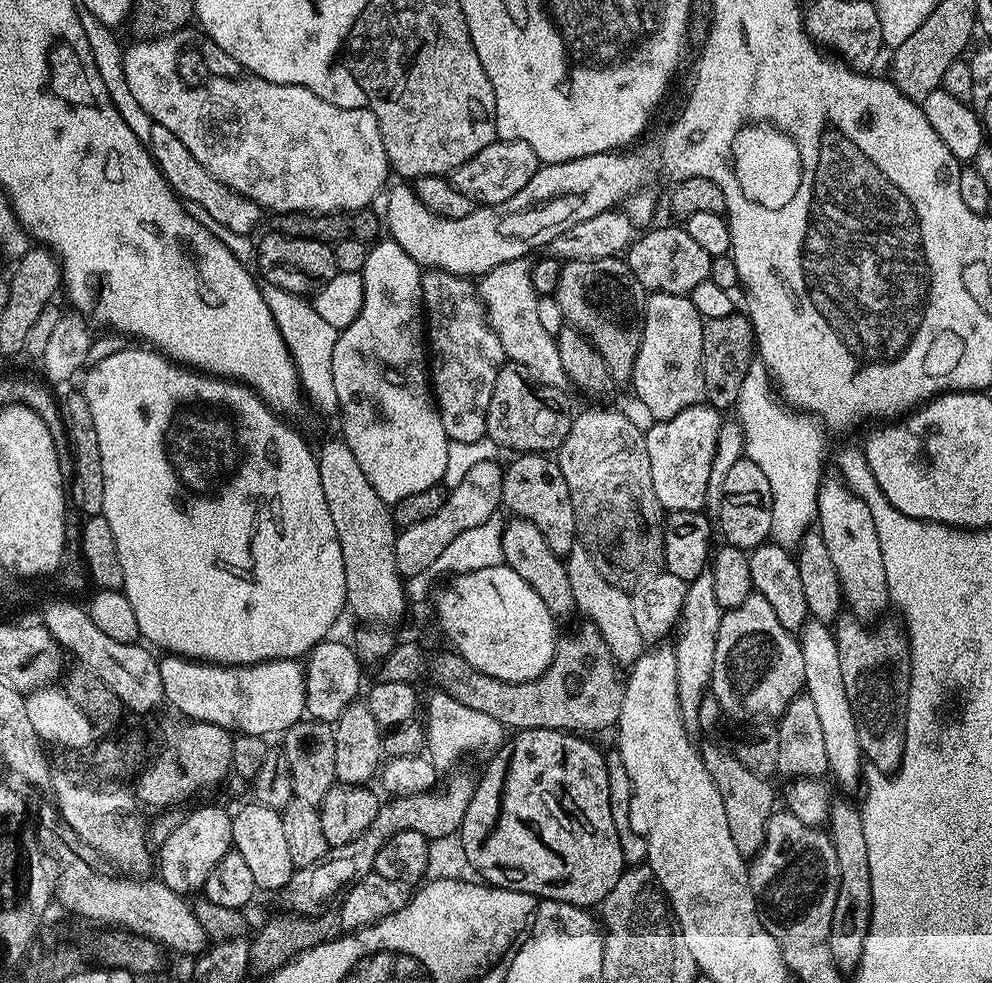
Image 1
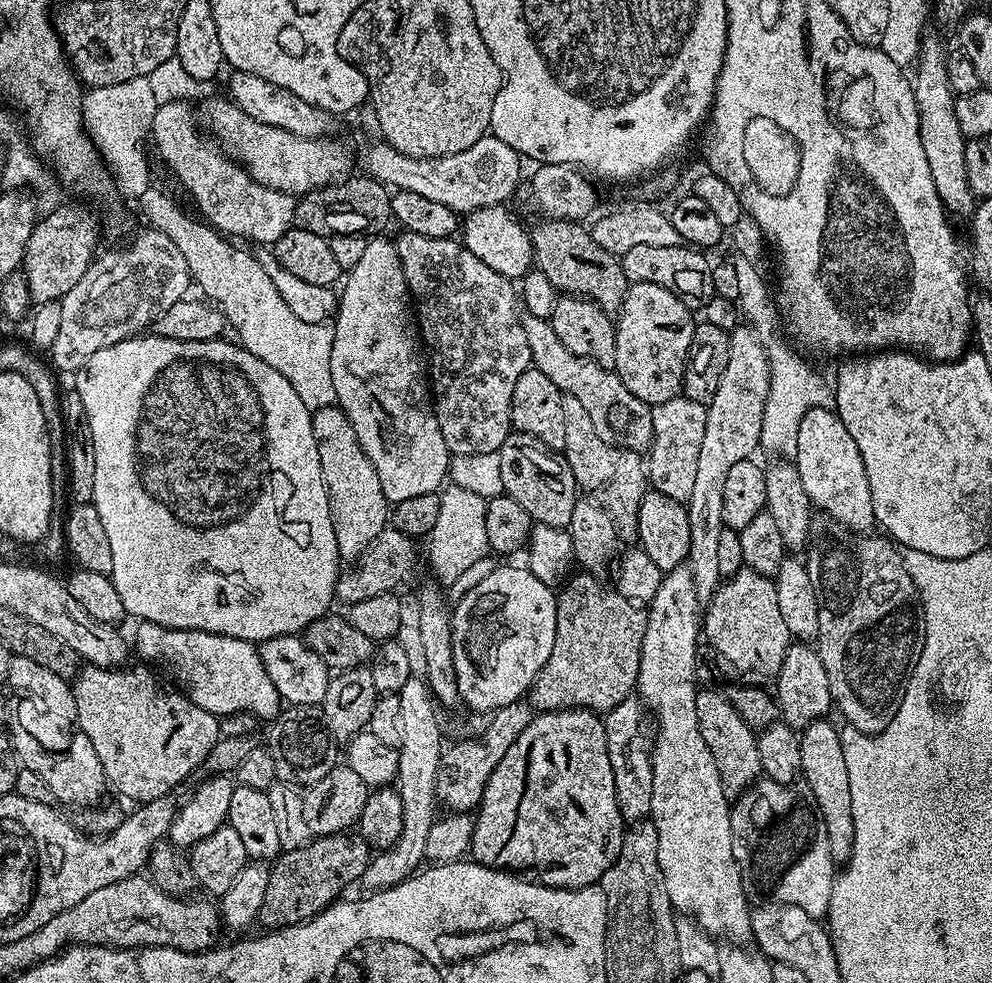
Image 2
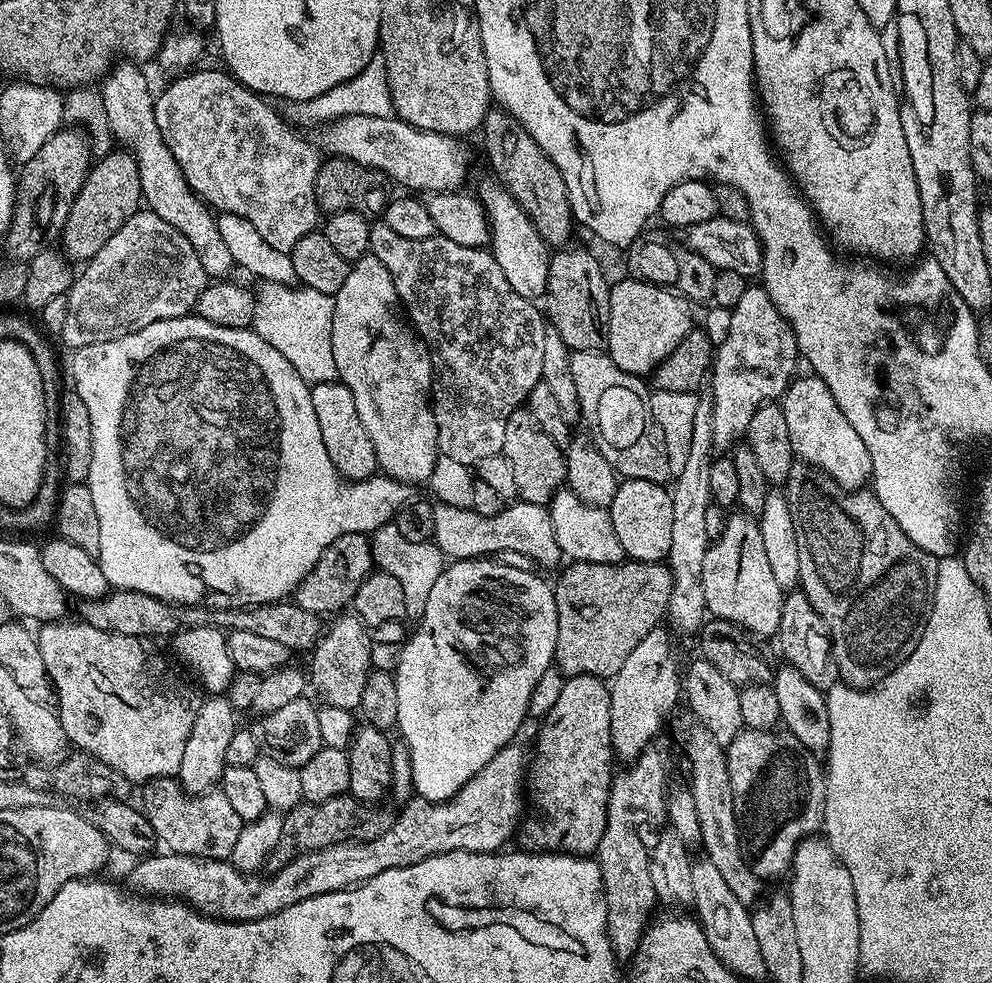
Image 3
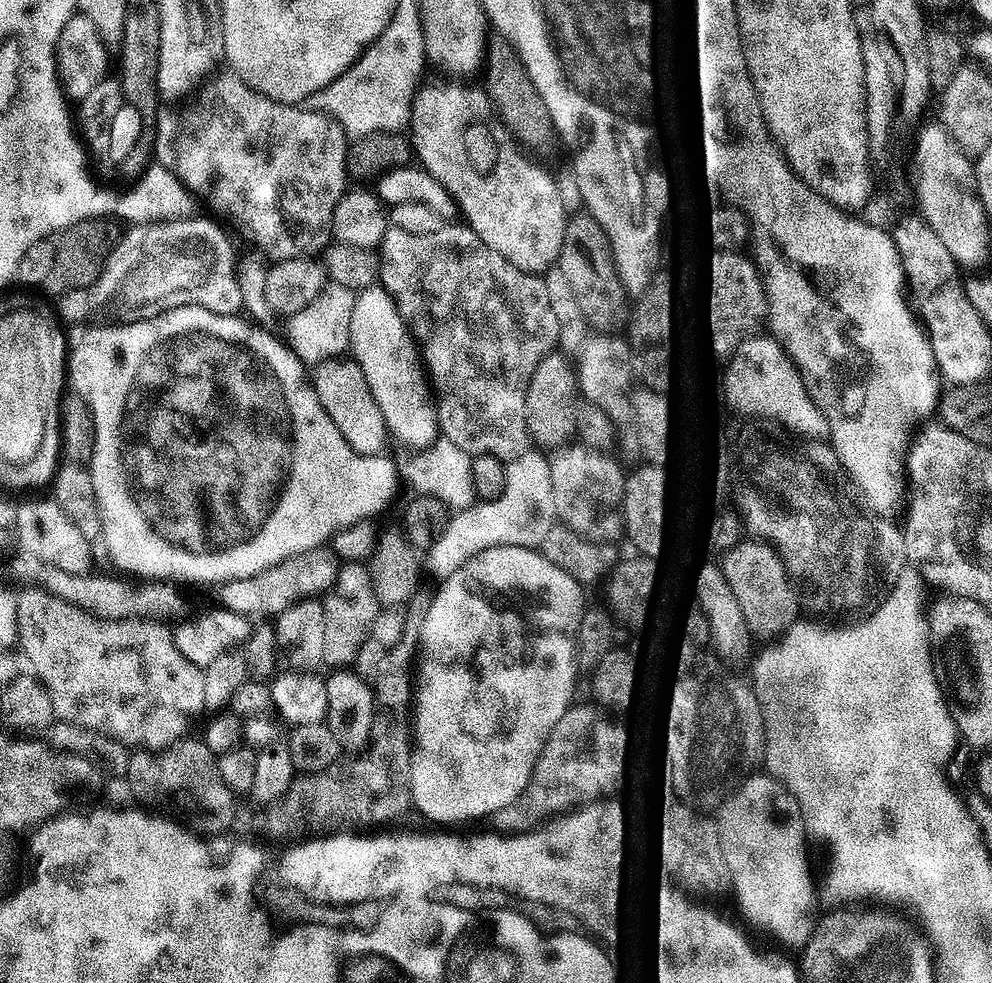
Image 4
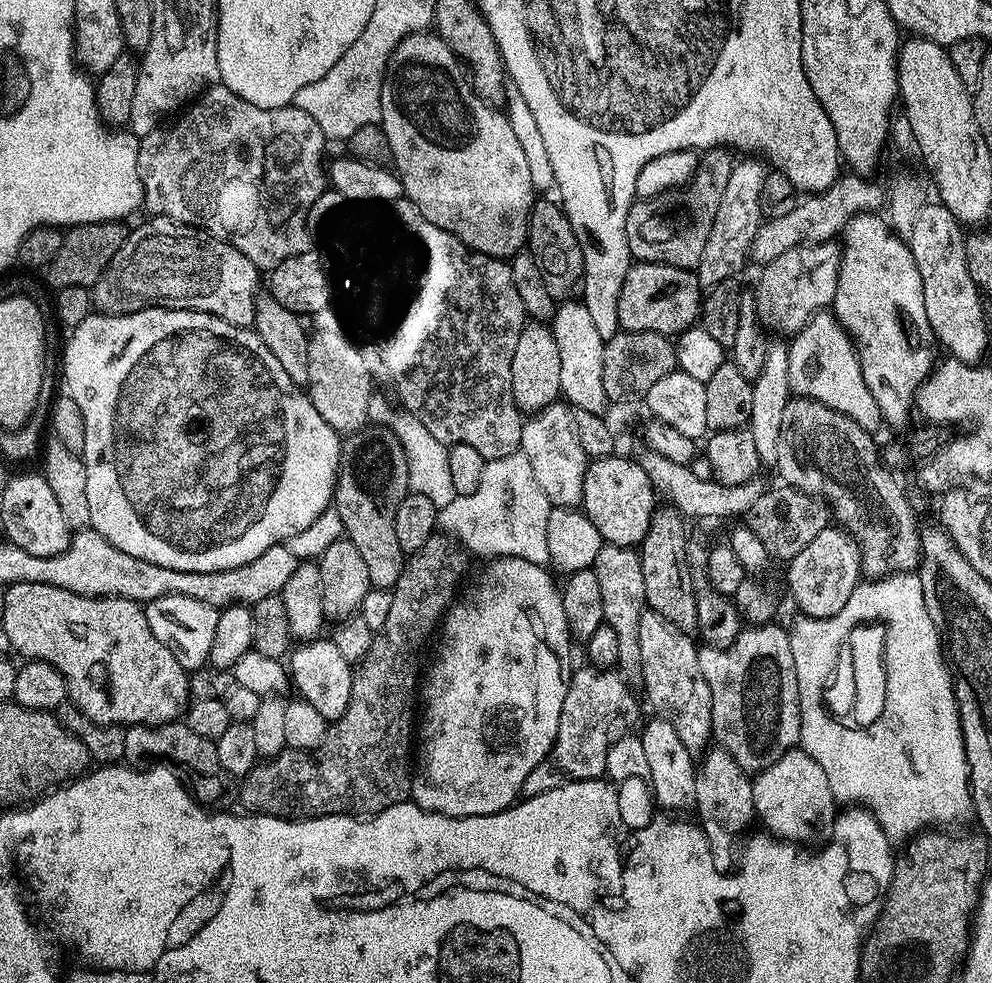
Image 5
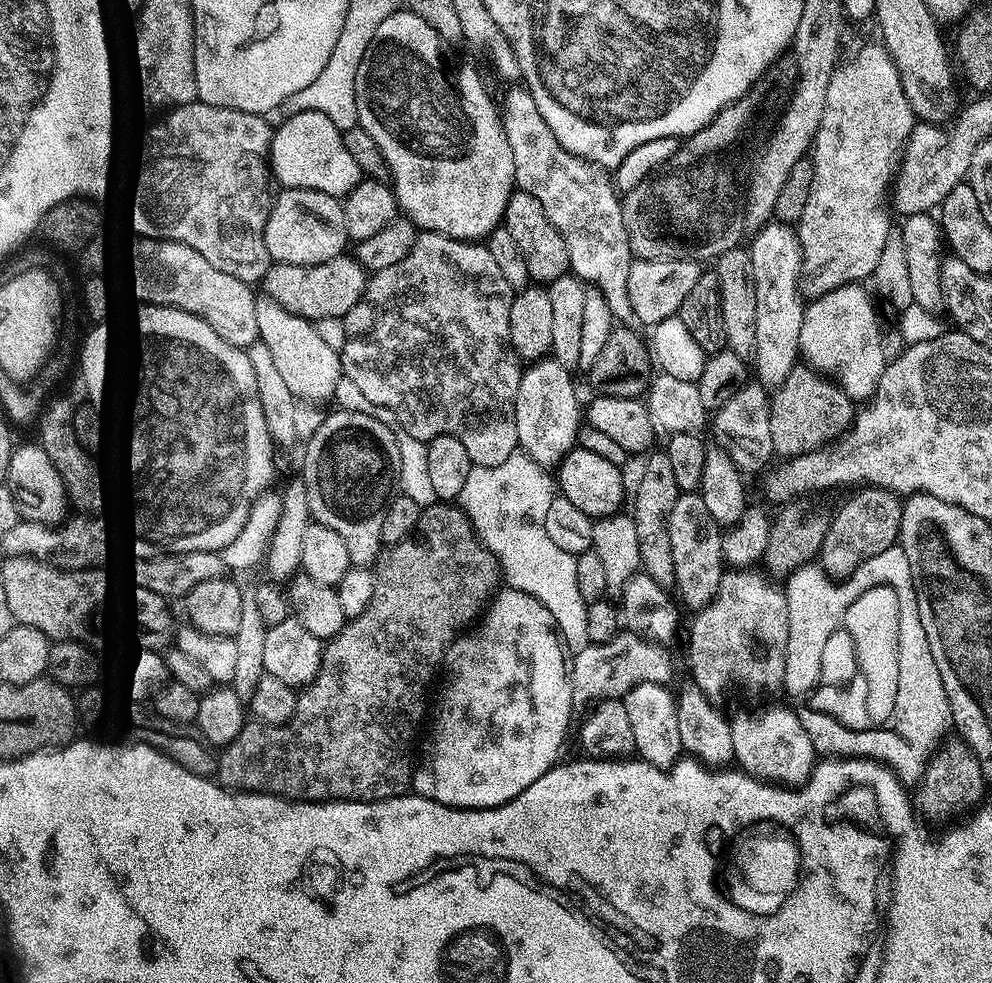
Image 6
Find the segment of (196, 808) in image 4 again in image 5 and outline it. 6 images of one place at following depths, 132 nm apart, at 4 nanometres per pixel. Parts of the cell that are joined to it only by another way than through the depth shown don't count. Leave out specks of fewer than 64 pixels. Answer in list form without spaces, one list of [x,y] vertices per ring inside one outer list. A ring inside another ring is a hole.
[[[184,722],[160,724],[151,728],[145,724],[130,724],[124,728],[126,750],[123,763],[128,766],[152,766],[168,768],[184,783],[197,804],[209,810],[228,810],[234,804],[234,780],[222,770],[218,762],[215,743],[199,734],[194,734]]]

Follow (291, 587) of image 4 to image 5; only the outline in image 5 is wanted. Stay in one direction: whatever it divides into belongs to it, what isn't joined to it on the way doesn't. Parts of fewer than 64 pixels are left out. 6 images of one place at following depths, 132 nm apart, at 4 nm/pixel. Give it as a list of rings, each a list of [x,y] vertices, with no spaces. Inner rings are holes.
[[[277,546],[271,548],[268,554],[260,555],[254,562],[230,571],[189,572],[186,574],[189,583],[187,596],[217,610],[231,606],[253,606],[266,597],[279,594],[286,582],[290,582],[290,574],[294,574],[297,563],[297,556],[289,547]]]

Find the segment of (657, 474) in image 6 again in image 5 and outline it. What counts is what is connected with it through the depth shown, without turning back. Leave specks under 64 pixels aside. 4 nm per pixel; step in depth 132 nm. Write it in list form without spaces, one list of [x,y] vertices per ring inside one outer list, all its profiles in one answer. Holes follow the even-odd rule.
[[[657,506],[650,518],[650,530],[638,545],[640,565],[644,575],[644,602],[651,611],[657,612],[683,632],[696,632],[698,608],[694,602],[692,574],[686,562],[686,546],[690,539],[684,533],[686,517],[671,506]]]

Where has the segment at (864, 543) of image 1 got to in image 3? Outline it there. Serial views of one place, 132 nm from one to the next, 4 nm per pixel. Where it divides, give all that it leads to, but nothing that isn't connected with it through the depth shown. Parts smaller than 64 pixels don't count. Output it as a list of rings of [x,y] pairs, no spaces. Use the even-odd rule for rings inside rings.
[[[815,374],[797,375],[782,397],[782,410],[786,414],[786,426],[790,430],[792,451],[805,464],[825,472],[834,482],[849,490],[860,490],[871,481],[872,463],[866,442],[858,438],[854,426],[846,422],[846,414],[838,410],[830,386]]]

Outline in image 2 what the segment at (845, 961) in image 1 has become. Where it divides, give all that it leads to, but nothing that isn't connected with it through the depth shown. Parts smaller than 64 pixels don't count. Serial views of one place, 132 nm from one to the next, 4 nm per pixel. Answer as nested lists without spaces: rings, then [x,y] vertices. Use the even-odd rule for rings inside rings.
[[[831,719],[815,720],[806,725],[799,733],[801,748],[800,776],[810,795],[818,802],[818,810],[822,814],[822,822],[826,822],[826,838],[830,838],[830,854],[837,865],[848,863],[848,853],[852,846],[854,816],[850,810],[850,774],[846,770],[846,754],[842,754],[840,741],[841,729],[831,724]]]

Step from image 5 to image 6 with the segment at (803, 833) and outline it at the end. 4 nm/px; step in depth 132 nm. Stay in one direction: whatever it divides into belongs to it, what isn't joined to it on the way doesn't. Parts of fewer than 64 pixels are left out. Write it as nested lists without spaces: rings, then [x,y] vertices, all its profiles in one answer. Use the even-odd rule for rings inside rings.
[[[791,707],[768,708],[757,716],[744,714],[732,716],[735,763],[757,780],[771,782],[777,786],[799,786],[807,784],[812,769],[818,763],[818,753],[810,734],[802,726]]]

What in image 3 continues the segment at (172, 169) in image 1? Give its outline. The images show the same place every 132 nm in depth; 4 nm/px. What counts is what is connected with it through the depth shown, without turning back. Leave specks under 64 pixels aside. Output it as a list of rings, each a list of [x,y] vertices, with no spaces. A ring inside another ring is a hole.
[[[204,68],[199,70],[189,70],[183,74],[177,75],[176,80],[164,93],[157,95],[154,100],[154,118],[158,122],[158,130],[162,130],[162,138],[166,142],[166,146],[170,146],[170,154],[174,154],[174,158],[178,162],[178,166],[185,175],[188,172],[196,172],[202,174],[202,186],[196,192],[196,195],[204,201],[205,204],[211,206],[217,213],[229,212],[230,214],[238,214],[242,218],[246,218],[246,222],[254,222],[254,226],[258,226],[258,230],[262,234],[262,238],[266,238],[266,242],[270,242],[270,246],[274,246],[274,250],[282,250],[290,253],[295,243],[304,235],[310,235],[317,227],[316,216],[318,217],[318,209],[316,206],[316,179],[318,178],[318,170],[322,163],[321,153],[318,151],[317,145],[307,140],[304,136],[296,133],[297,129],[284,119],[279,111],[276,112],[271,108],[269,101],[261,96],[258,92],[251,92],[245,84],[240,83],[235,76],[227,71],[219,72],[216,68]]]

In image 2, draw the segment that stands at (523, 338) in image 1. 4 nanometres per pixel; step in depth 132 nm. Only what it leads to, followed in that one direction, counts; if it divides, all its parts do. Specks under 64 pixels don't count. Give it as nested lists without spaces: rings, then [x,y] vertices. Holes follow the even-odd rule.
[[[525,315],[523,317],[527,341],[530,342],[532,363],[538,371],[546,374],[554,386],[558,386],[565,396],[578,398],[594,422],[594,430],[607,444],[616,444],[619,448],[628,448],[632,452],[643,453],[652,447],[652,408],[642,398],[634,398],[630,390],[618,378],[616,371],[604,368],[590,358],[570,354],[566,346],[554,334],[551,323],[542,318]]]

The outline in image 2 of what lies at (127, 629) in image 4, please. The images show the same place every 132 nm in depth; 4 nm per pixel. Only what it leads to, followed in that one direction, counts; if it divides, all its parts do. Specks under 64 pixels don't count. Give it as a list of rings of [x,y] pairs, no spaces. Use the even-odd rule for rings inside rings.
[[[93,666],[81,667],[80,671],[74,677],[74,683],[71,685],[74,702],[77,704],[76,724],[79,731],[86,734],[86,738],[90,738],[90,743],[94,746],[94,754],[98,754],[98,762],[102,762],[102,770],[108,779],[107,787],[112,788],[116,792],[121,792],[128,800],[136,800],[140,804],[148,804],[154,798],[162,798],[169,794],[175,793],[175,788],[195,770],[196,767],[203,765],[207,761],[212,748],[219,742],[220,721],[214,714],[210,714],[206,710],[202,710],[202,706],[198,706],[192,700],[189,700],[185,693],[177,690],[175,687],[163,688],[162,685],[156,684],[156,676],[151,672],[151,667],[140,666],[144,668],[128,668],[129,666],[113,666],[110,668],[95,668]]]

